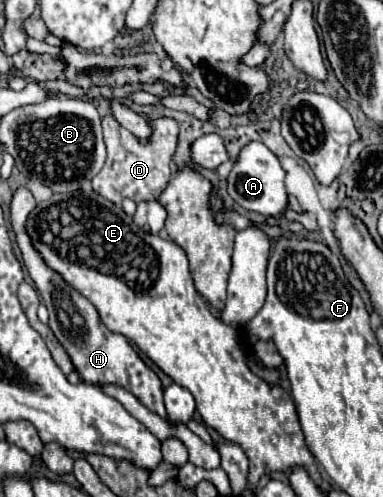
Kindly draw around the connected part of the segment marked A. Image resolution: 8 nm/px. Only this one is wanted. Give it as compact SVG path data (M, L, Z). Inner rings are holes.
M249 142L241 148L229 172L227 192L245 210L253 210L263 216L279 216L287 208L287 190L283 178L285 178L285 170L281 168L279 158L263 142Z

